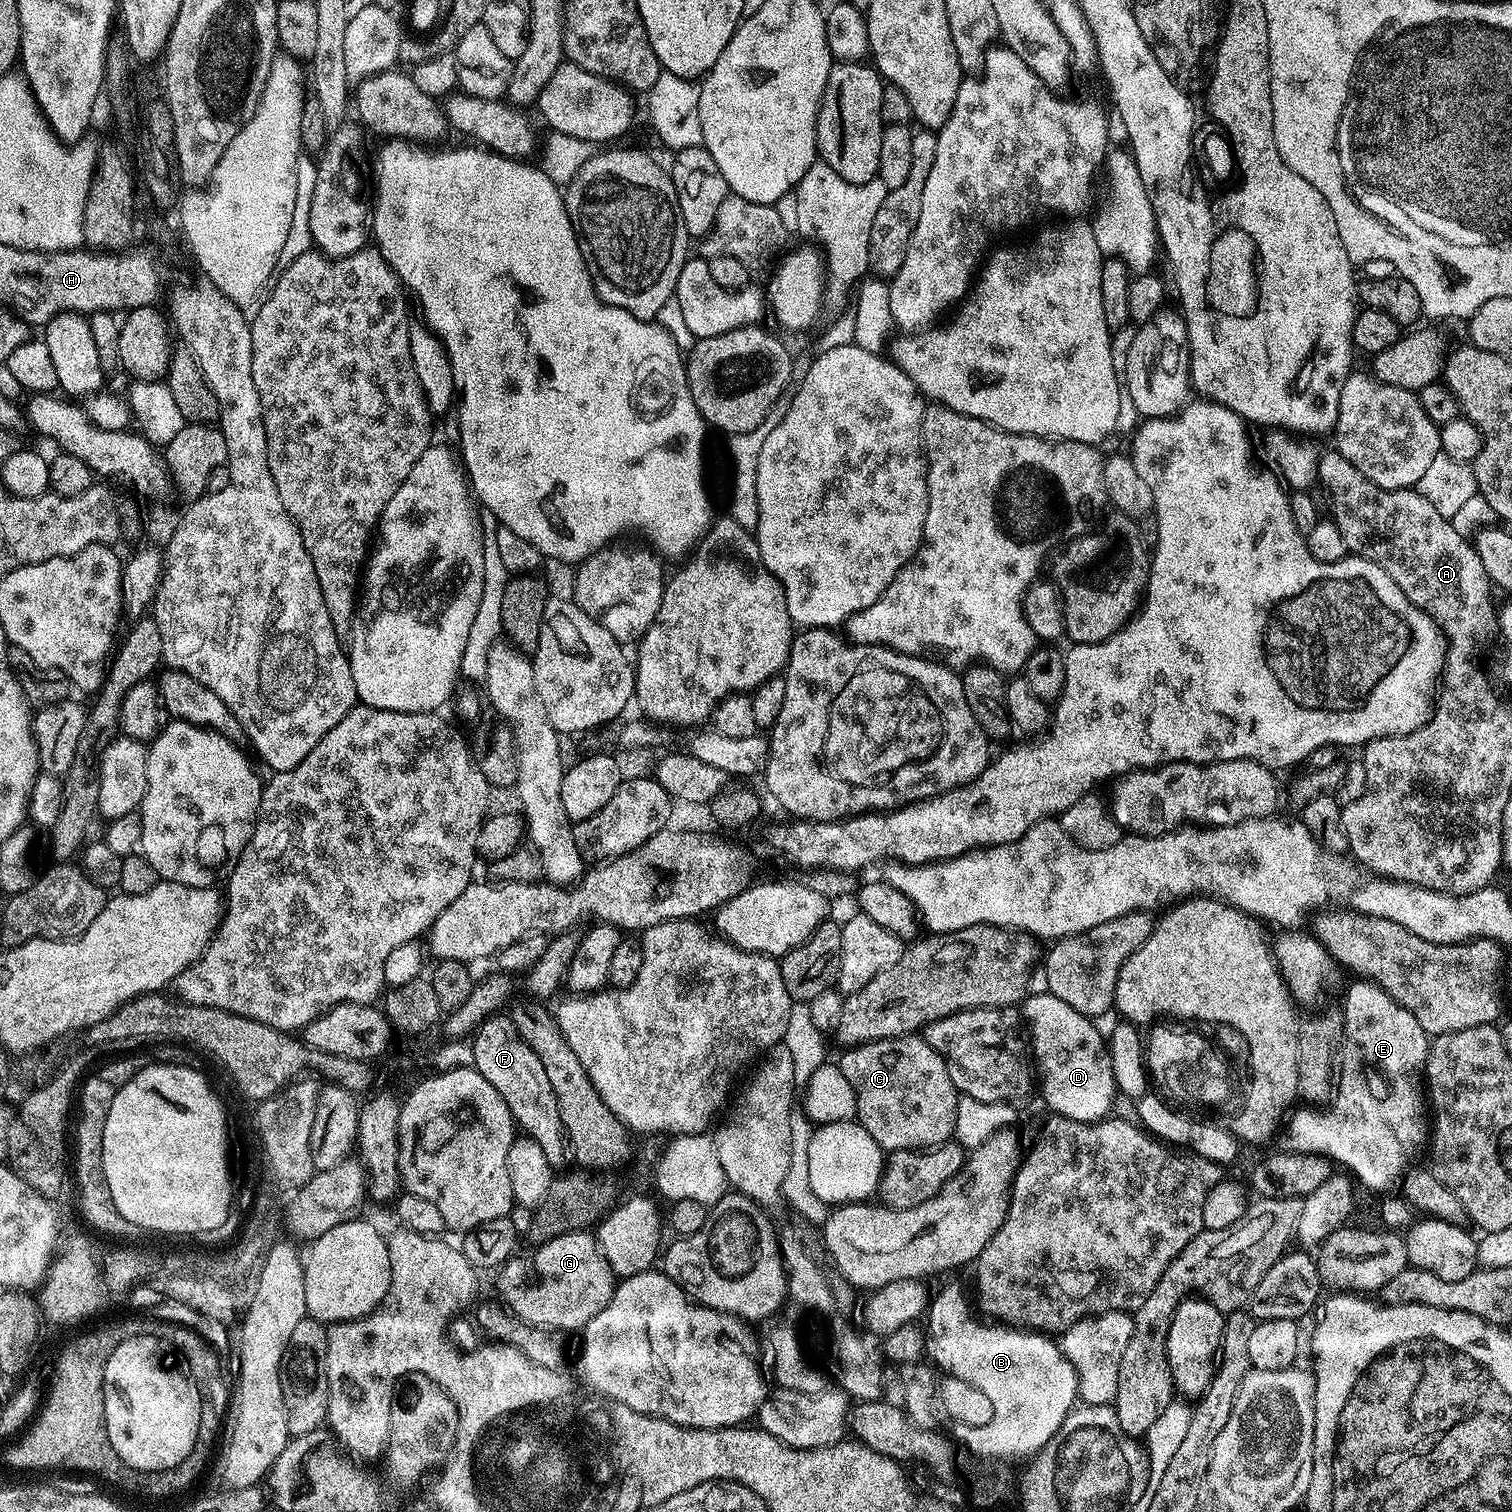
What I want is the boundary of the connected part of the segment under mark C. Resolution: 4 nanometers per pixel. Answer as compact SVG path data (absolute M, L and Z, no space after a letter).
M919 1035L896 1036L893 1040L873 1040L859 1046L852 1046L838 1066L842 1074L846 1074L846 1082L854 1086L854 1094L858 1098L858 1123L864 1127L883 1148L891 1154L898 1150L914 1148L936 1148L939 1144L949 1143L956 1131L956 1111L960 1096L948 1073L948 1061L930 1047L927 1040Z

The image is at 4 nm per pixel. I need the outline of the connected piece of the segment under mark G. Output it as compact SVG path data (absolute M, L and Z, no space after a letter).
M591 1231L571 1232L558 1238L548 1240L535 1249L532 1260L521 1254L513 1255L507 1264L495 1273L496 1292L499 1303L523 1324L532 1324L535 1328L549 1330L565 1330L576 1328L582 1330L610 1302L614 1277L602 1250L596 1244L595 1235Z

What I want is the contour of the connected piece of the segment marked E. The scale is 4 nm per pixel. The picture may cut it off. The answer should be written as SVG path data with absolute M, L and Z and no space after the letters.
M1356 978L1353 981L1342 1001L1344 1049L1340 1052L1338 1083L1335 1085L1334 1095L1327 1106L1297 1107L1287 1117L1279 1133L1279 1147L1286 1152L1327 1156L1339 1167L1341 1164L1344 1167L1341 1169L1351 1173L1359 1183L1361 1180L1366 1187L1388 1188L1392 1183L1393 1187L1403 1177L1415 1161L1412 1159L1423 1148L1425 1151L1430 1140L1430 1124L1427 1119L1424 1121L1424 1108L1426 1112L1424 1064L1428 1060L1430 1037L1422 1030L1422 1026L1418 1026L1418 1018L1414 1018L1410 1010L1394 1002L1394 998L1390 998L1390 994L1386 994L1386 990L1379 984L1365 978Z

